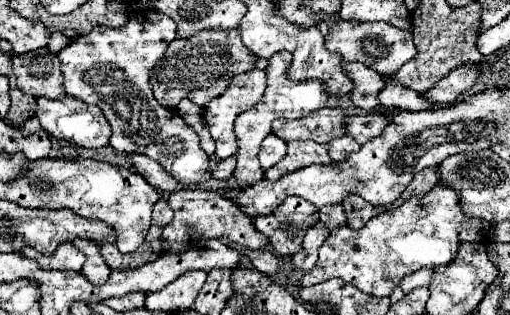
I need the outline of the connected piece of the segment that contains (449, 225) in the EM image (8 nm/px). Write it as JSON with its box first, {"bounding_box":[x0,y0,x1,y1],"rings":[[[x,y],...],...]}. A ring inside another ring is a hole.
{"bounding_box":[302,185,490,297],"rings":[[[436,185],[424,195],[414,195],[392,211],[370,219],[362,229],[340,225],[318,249],[316,265],[304,273],[302,285],[316,285],[338,277],[360,291],[376,297],[388,297],[404,275],[422,267],[438,267],[454,261],[462,241],[488,241],[490,223],[478,217],[466,217],[458,193],[448,185]]]}

